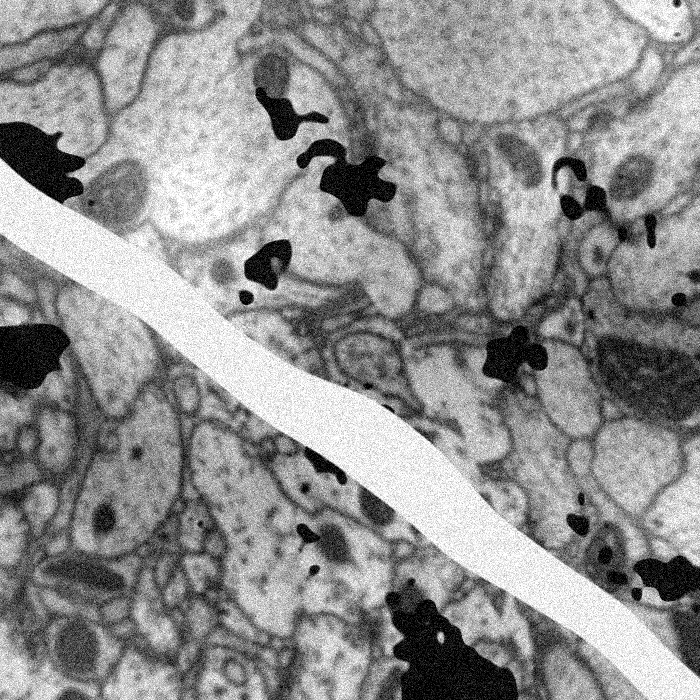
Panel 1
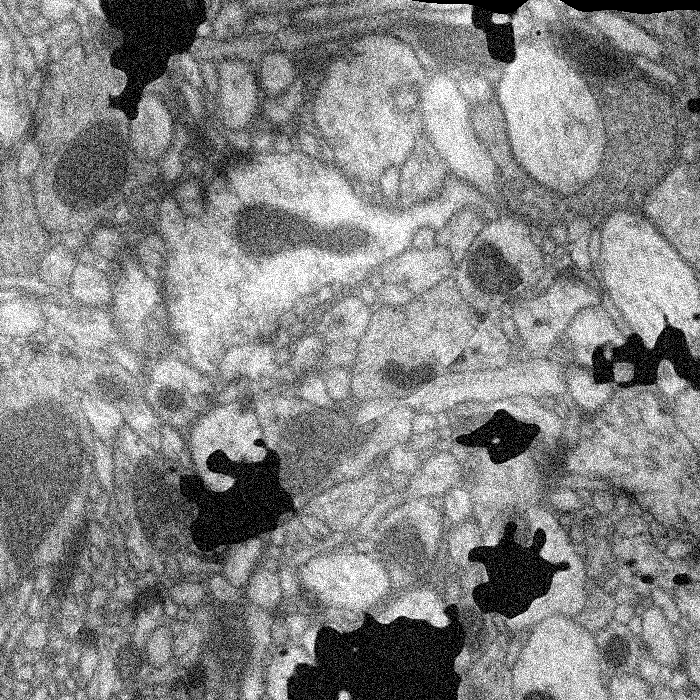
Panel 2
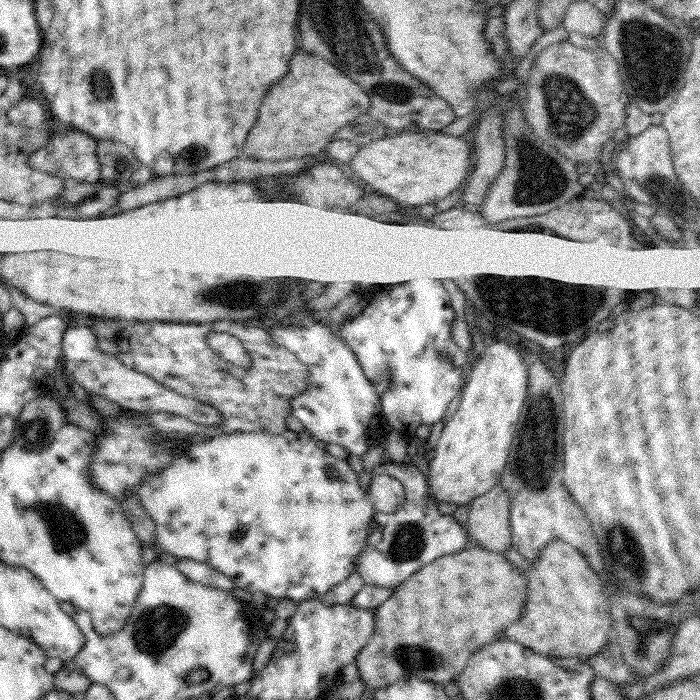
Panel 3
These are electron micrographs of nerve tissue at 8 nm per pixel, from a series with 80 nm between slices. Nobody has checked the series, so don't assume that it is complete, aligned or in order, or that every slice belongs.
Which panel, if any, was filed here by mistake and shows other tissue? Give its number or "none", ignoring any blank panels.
2

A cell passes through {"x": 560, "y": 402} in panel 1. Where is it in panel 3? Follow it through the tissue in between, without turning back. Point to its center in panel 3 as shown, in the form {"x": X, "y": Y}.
{"x": 417, "y": 167}

